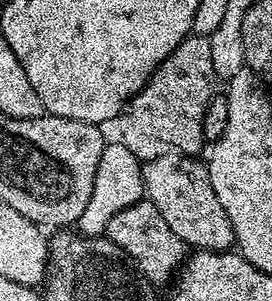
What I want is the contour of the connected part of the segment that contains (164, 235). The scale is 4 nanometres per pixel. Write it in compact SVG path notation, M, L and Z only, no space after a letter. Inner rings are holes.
M148 197L123 209L123 213L115 213L115 217L107 221L105 235L129 256L137 270L154 285L165 283L169 278L172 280L187 258L184 241L171 231L167 221L163 221L159 209L155 209L155 205Z

